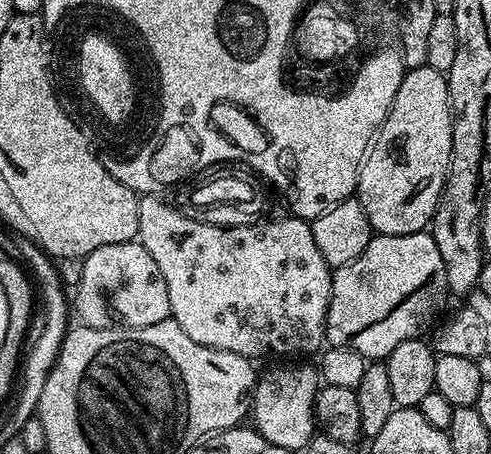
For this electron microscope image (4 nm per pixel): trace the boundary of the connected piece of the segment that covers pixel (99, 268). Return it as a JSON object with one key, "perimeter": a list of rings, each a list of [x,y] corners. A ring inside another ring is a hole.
{"perimeter":[[[135,241],[97,247],[83,258],[81,283],[73,289],[78,320],[94,329],[136,329],[161,323],[171,316],[169,291],[153,255]],[[75,293],[75,297],[74,297]]]}

